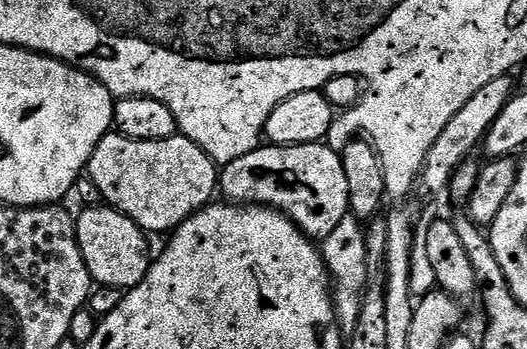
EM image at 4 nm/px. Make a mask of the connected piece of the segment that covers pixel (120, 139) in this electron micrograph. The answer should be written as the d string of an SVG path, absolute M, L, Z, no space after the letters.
M109 134L98 142L90 158L86 175L98 186L101 201L124 216L129 216L148 234L168 234L196 212L213 203L218 192L218 166L190 138L174 135L161 140L135 140L129 136Z

